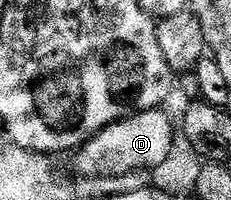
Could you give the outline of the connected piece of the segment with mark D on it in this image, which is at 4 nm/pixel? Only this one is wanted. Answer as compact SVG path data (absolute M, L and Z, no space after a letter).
M160 109L131 113L112 125L107 125L98 135L75 150L76 169L84 177L124 177L139 169L151 171L168 159L172 151L172 125Z

